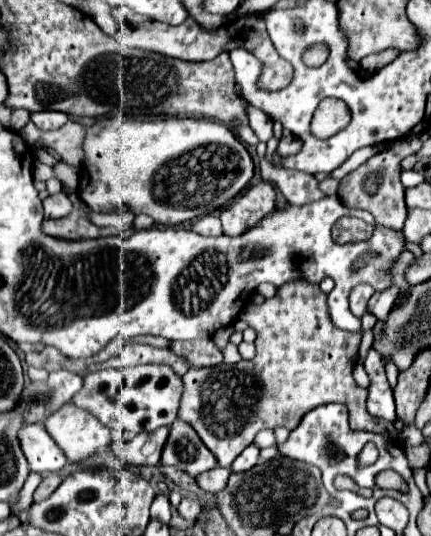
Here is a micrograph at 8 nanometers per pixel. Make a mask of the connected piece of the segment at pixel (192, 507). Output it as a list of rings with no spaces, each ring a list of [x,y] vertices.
[[[183,499],[179,503],[177,511],[185,519],[197,519],[197,515],[199,515],[199,501],[197,499]]]

